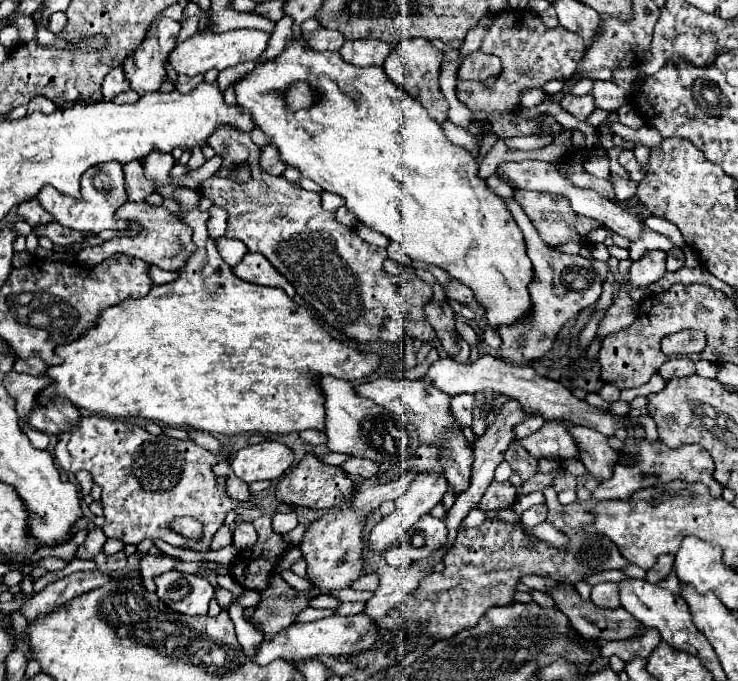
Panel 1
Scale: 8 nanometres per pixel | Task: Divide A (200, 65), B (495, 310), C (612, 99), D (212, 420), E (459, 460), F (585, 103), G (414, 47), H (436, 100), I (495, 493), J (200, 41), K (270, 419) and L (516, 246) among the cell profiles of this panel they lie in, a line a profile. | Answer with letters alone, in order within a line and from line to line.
A J
B L
C
D K
E
F
G H
I

